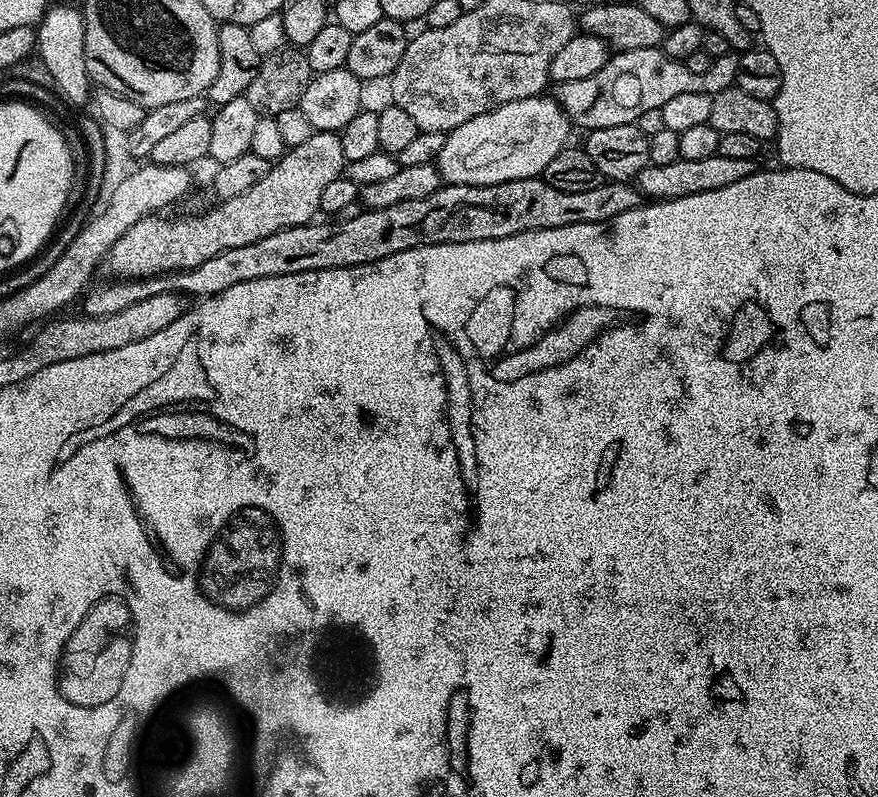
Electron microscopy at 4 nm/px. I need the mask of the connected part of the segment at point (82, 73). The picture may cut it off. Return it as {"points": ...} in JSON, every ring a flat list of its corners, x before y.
{"points":[[53,3,47,14,40,19,36,28,36,52,42,62,46,62,56,83,55,91,72,104,87,105,94,84,86,70,86,26,84,14,72,4]]}

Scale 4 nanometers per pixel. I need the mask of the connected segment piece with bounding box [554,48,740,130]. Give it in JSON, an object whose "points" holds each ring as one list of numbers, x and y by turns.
{"points":[[639,48,609,55,606,66,590,78,578,82,556,84,554,99,559,102,569,121,583,130,634,124,646,110,660,110,677,94,706,94,717,96,722,90,733,87,738,78,740,53,729,50,715,57,702,74,694,74,682,60,672,60,660,48]]}

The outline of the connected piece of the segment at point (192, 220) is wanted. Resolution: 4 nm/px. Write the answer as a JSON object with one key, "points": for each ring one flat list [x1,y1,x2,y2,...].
{"points":[[313,131,312,137,308,141,302,142,302,146,294,146,287,149,284,155,273,163,272,169,266,174,266,178,262,178,262,182,258,182,258,186,250,186,250,190,243,192,241,196,235,196,229,200,217,203,215,205,217,208,212,208,209,212,202,213,201,216,180,216,177,220,167,220,167,215,157,214,142,218,137,224,130,226,130,230,126,230,126,234,122,234,122,238,118,238,118,242,114,242,114,246,109,250,106,257,106,268,112,271,111,275,113,277,123,278,125,280,145,280,147,276,162,276,166,272,185,272,187,268,202,266,202,262,206,262,206,258,214,258,214,254,218,254,222,250,230,250,234,246,250,246,254,242,258,242,258,238,266,238,283,228,293,228,299,224,309,223,315,217,312,215,317,215,320,212,322,193,326,190,326,186,330,182,334,182,334,178,345,175,345,165,346,161,342,154,342,142,339,135,334,132]]}

